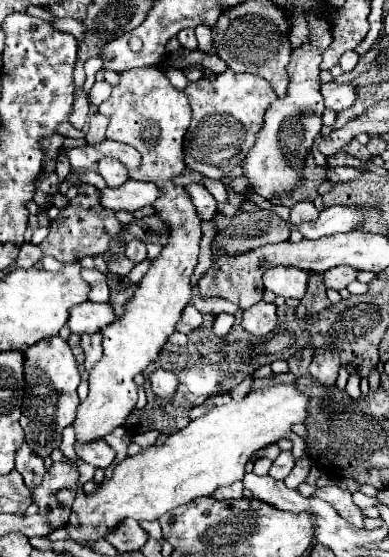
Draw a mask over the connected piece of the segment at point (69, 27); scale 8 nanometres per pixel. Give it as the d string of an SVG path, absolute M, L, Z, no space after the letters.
M56 19L54 27L64 33L72 33L78 41L82 41L82 37L84 37L84 25L76 19Z

